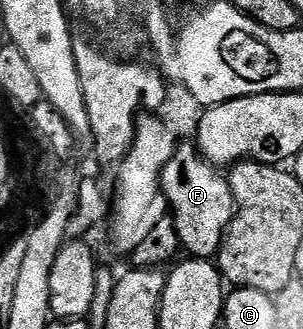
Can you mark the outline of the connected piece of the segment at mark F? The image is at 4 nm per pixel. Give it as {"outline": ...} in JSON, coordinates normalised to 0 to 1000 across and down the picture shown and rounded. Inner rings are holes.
{"outline":[[[634,438],[574,450],[561,480],[531,514],[531,587],[538,611],[558,620],[571,644],[564,681],[571,705],[584,711],[584,729],[601,760],[614,757],[620,778],[637,787],[690,787],[713,772],[729,751],[729,733],[743,723],[743,693],[756,687],[756,669],[772,653],[769,571],[739,535],[726,538],[719,517],[693,502],[660,462]]]}

